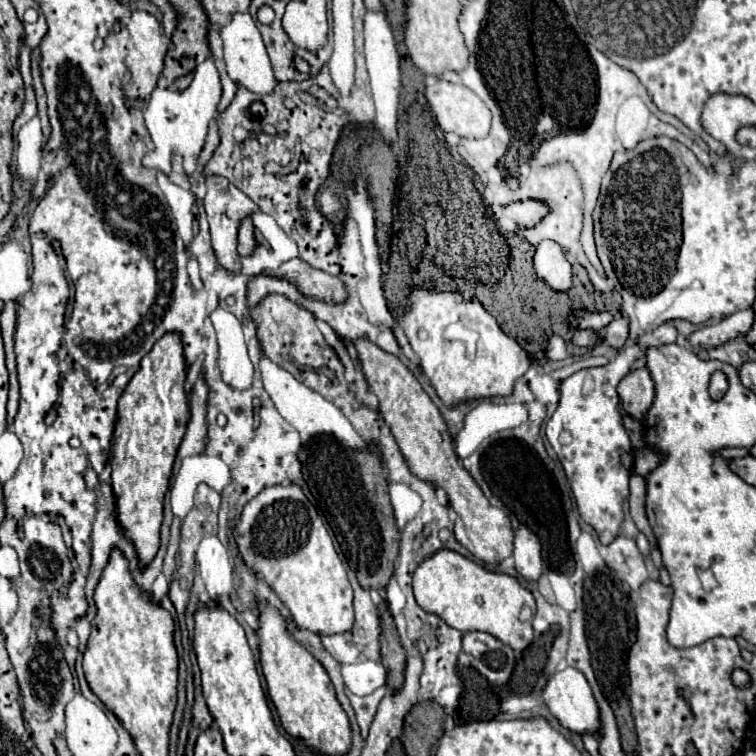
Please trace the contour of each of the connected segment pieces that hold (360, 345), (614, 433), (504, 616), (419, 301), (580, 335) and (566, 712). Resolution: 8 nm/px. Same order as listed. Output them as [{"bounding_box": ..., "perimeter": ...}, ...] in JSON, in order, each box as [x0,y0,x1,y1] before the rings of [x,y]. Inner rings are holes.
[{"bounding_box":[356,340,514,564],"perimeter":[[[368,340],[356,342],[356,356],[362,364],[362,372],[368,382],[368,390],[376,394],[380,402],[380,414],[390,426],[410,470],[424,482],[438,486],[446,492],[450,506],[456,512],[454,534],[456,540],[478,560],[484,564],[500,564],[512,556],[514,548],[514,530],[510,524],[509,513],[503,508],[494,508],[482,494],[476,480],[470,472],[458,464],[458,456],[454,452],[452,436],[444,418],[440,416],[434,402],[422,390],[412,372],[392,354],[380,350]]]},{"bounding_box":[546,324,676,544],"perimeter":[[[662,324],[660,328],[636,338],[616,356],[616,360],[608,362],[606,366],[580,370],[560,384],[560,404],[546,424],[546,438],[558,454],[560,464],[566,472],[580,518],[594,528],[600,544],[610,544],[620,532],[624,520],[622,502],[630,494],[628,480],[634,466],[634,448],[622,426],[616,386],[628,374],[630,366],[638,358],[644,358],[644,352],[648,348],[672,344],[676,338],[676,328]]]},{"bounding_box":[414,550,536,652],"perimeter":[[[440,550],[424,560],[414,572],[414,596],[426,612],[440,616],[448,626],[460,632],[488,632],[516,652],[526,650],[534,638],[532,622],[520,620],[524,606],[528,606],[532,614],[536,612],[532,594],[522,588],[516,578],[488,572],[458,552]]]},{"bounding_box":[398,290,532,408],"perimeter":[[[414,290],[410,294],[410,312],[400,316],[398,326],[404,328],[412,344],[412,350],[420,356],[422,372],[430,378],[430,384],[434,386],[436,394],[448,408],[454,408],[466,400],[510,396],[514,382],[520,376],[524,376],[524,372],[532,364],[532,358],[528,356],[528,352],[522,350],[516,340],[508,338],[500,330],[496,320],[484,310],[480,302],[464,302],[464,298],[458,292]]]},{"bounding_box":[574,330,596,346],"perimeter":[[[576,330],[574,344],[578,344],[578,346],[592,346],[594,342],[596,342],[596,332],[592,332],[592,330]]]},{"bounding_box":[542,668,602,740],"perimeter":[[[566,668],[562,672],[558,672],[556,676],[552,676],[552,692],[544,692],[542,694],[542,702],[548,706],[548,710],[552,712],[552,716],[570,732],[576,732],[578,736],[582,734],[592,734],[596,740],[600,740],[600,730],[602,730],[602,722],[600,722],[600,706],[594,698],[594,694],[590,692],[590,684],[586,680],[586,676],[576,670],[576,668]]]}]

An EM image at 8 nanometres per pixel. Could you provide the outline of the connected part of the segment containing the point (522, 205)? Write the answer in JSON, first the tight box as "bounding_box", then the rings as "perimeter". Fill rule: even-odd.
{"bounding_box":[502,200,548,226],"perimeter":[[[536,200],[526,202],[514,202],[506,208],[502,208],[502,214],[512,218],[518,226],[534,226],[538,220],[542,220],[548,214],[548,206]]]}

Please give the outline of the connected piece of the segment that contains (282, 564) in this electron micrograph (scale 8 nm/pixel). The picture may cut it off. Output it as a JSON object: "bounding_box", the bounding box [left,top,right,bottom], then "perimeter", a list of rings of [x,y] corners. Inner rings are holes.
{"bounding_box":[234,486,352,634],"perimeter":[[[300,486],[264,488],[244,506],[234,538],[244,562],[276,592],[300,628],[316,634],[340,634],[352,628],[352,588],[343,560]]]}

